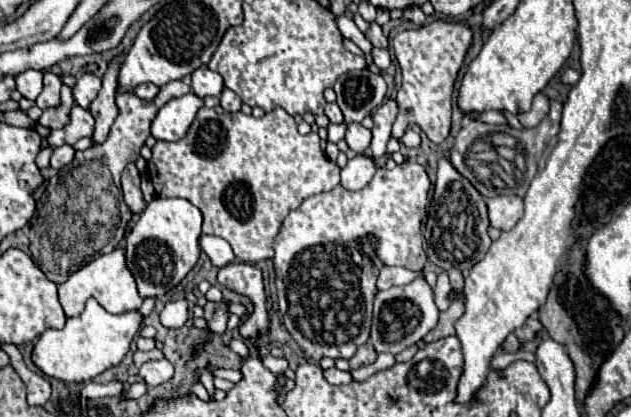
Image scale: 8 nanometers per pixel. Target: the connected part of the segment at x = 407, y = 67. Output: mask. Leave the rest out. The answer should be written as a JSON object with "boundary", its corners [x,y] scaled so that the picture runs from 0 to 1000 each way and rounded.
{"boundary":[[[685,50],[681,60],[669,60],[662,70],[643,70],[621,94],[624,127],[637,165],[637,204],[628,223],[634,266],[621,309],[621,329],[637,333],[640,314],[656,295],[688,343],[700,343],[710,329],[716,276],[716,213],[745,103],[748,74],[739,60],[707,50]]]}

